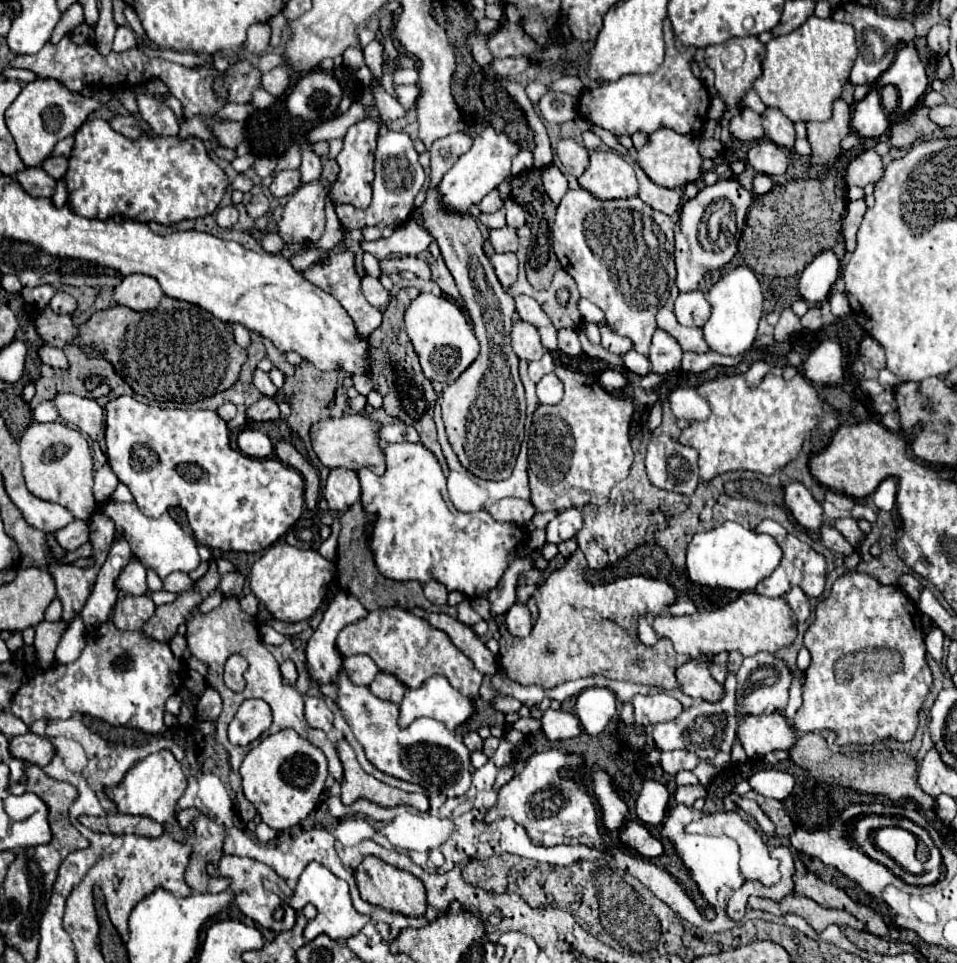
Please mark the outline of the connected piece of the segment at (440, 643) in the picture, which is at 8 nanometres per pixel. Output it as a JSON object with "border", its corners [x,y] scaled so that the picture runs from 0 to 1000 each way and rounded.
{"border":[[[397,631],[387,636],[380,644],[362,650],[353,658],[351,671],[359,682],[372,679],[387,681],[397,698],[414,702],[428,717],[441,712],[454,700],[464,700],[470,706],[470,710],[489,725],[499,725],[499,717],[504,712],[504,700],[472,669],[466,656],[447,648],[445,642],[433,640],[424,633]]]}

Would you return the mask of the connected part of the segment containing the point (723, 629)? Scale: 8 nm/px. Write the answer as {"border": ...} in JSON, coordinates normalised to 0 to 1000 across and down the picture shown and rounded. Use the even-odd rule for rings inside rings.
{"border":[[[775,615],[754,629],[742,633],[731,631],[721,640],[702,640],[698,636],[692,636],[683,640],[681,652],[688,663],[698,663],[708,679],[727,685],[742,685],[752,677],[765,675],[775,677],[775,681],[811,677],[823,671],[832,660],[832,646],[819,621],[803,621],[790,615]]]}

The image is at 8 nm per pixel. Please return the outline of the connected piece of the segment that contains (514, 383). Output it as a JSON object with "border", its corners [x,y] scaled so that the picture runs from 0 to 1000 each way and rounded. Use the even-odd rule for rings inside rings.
{"border":[[[476,137],[466,143],[460,143],[449,154],[451,164],[451,191],[441,214],[443,237],[456,247],[462,268],[476,291],[479,303],[485,312],[485,320],[493,332],[495,347],[502,355],[502,368],[474,395],[468,399],[460,411],[462,434],[468,451],[468,459],[476,469],[481,482],[504,498],[529,498],[539,482],[543,461],[548,455],[548,436],[550,436],[550,415],[548,403],[541,390],[541,370],[533,361],[533,343],[537,328],[537,309],[529,305],[522,297],[516,278],[506,264],[504,243],[491,222],[468,222],[458,212],[458,201],[454,199],[460,185],[466,177],[491,156],[493,143],[487,137]]]}

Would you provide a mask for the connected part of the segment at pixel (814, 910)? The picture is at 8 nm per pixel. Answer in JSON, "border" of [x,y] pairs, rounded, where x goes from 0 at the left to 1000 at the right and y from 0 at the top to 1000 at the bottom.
{"border":[[[825,928],[821,933],[817,933],[815,937],[803,935],[803,933],[784,933],[782,941],[788,945],[798,945],[805,947],[809,951],[819,951],[819,949],[832,949],[836,953],[840,953],[853,968],[861,968],[867,960],[876,960],[878,964],[882,962],[890,962],[892,966],[901,966],[903,957],[894,955],[890,949],[886,947],[878,947],[878,945],[863,945],[857,939],[853,939],[851,935],[842,933],[842,930],[834,930],[834,928]]]}

